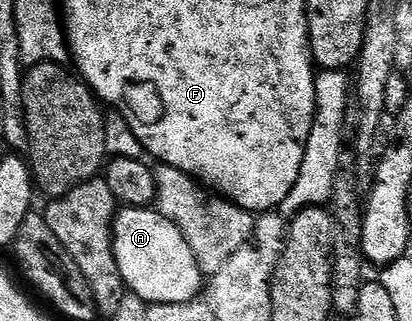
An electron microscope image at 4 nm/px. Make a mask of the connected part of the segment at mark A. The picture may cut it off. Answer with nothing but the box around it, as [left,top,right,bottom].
[113,208,203,304]

